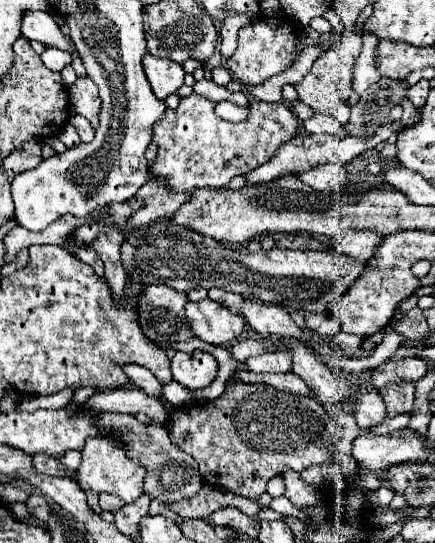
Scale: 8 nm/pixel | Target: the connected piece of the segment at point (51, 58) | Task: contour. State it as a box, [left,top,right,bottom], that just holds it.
[41,47,71,71]

